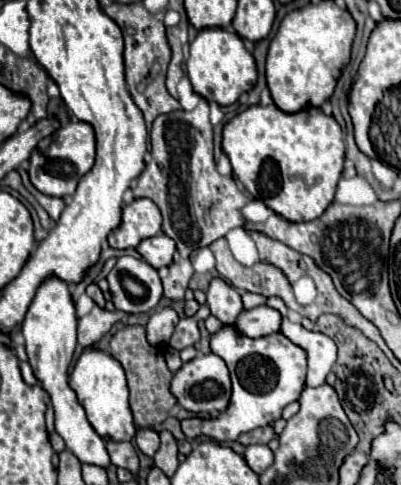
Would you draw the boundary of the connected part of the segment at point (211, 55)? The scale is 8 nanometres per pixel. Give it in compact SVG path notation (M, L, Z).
M222 27L200 29L196 39L190 43L190 55L186 61L188 77L196 93L218 105L234 103L242 91L248 91L256 83L256 61L244 47L242 37L236 31Z

